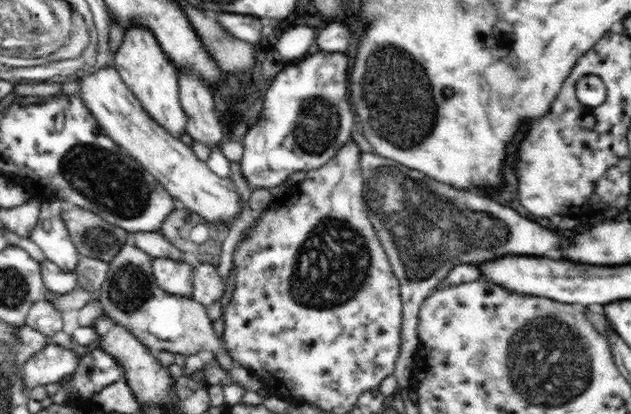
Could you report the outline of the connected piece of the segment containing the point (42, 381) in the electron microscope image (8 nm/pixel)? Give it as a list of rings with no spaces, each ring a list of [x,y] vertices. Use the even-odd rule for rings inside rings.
[[[49,342],[41,351],[32,355],[21,369],[21,380],[27,390],[37,385],[49,385],[69,379],[77,369],[80,357],[71,349]]]

